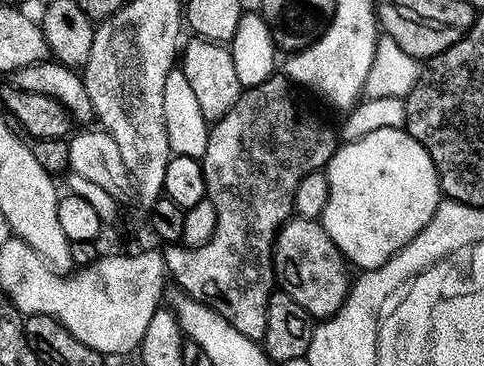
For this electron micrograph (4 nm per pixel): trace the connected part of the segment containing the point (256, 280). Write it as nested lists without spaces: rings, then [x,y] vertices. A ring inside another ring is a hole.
[[[211,140],[207,141],[207,149],[205,156],[199,161],[203,169],[203,177],[205,178],[205,194],[215,205],[215,217],[217,224],[215,225],[215,233],[211,237],[211,241],[207,241],[202,247],[186,247],[184,245],[169,245],[164,248],[163,254],[165,256],[165,264],[167,266],[168,274],[171,276],[172,282],[177,287],[181,288],[189,296],[196,299],[204,300],[206,303],[213,307],[219,314],[222,315],[231,325],[235,327],[243,336],[254,339],[256,341],[264,340],[265,337],[265,310],[269,304],[269,297],[275,290],[273,284],[273,275],[275,276],[275,263],[267,263],[267,257],[263,259],[263,251],[267,253],[267,247],[275,247],[275,236],[281,230],[283,224],[294,214],[295,208],[291,202],[291,191],[297,191],[293,188],[295,181],[299,181],[299,175],[307,169],[313,171],[320,171],[328,164],[329,160],[333,157],[333,152],[337,150],[339,143],[273,143],[269,147],[273,147],[273,151],[263,153],[261,149],[255,147],[255,143],[243,143],[243,145],[233,145],[231,143],[213,143]],[[245,147],[252,149],[251,157],[245,157]],[[261,175],[271,175],[271,183],[269,179],[263,181]]]

